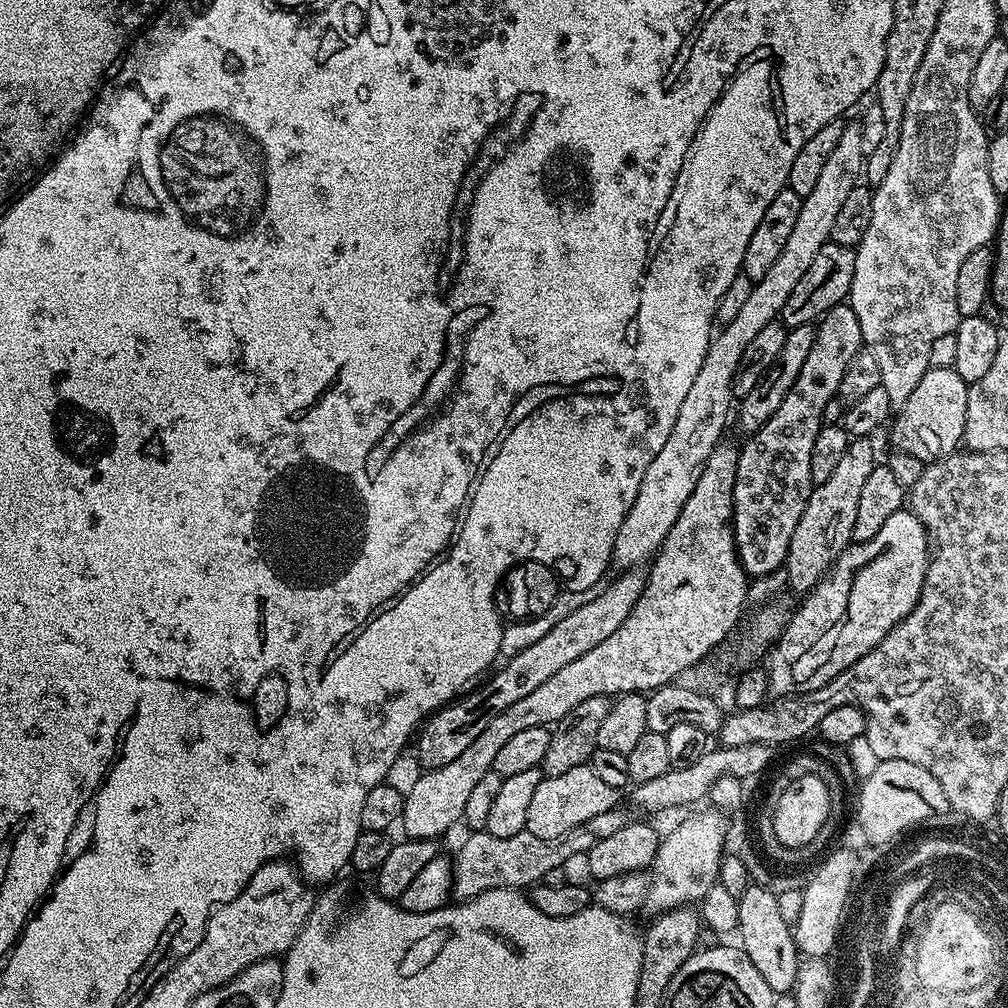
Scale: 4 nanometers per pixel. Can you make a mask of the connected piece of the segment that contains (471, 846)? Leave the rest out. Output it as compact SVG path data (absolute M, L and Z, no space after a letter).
M620 810L597 814L582 826L574 826L566 834L553 840L534 838L529 832L514 834L514 838L494 838L494 834L483 830L471 833L472 837L457 850L452 860L452 895L457 901L473 900L486 890L514 888L528 890L541 883L550 870L563 868L566 858L573 854L589 852L602 838L610 838L626 822Z

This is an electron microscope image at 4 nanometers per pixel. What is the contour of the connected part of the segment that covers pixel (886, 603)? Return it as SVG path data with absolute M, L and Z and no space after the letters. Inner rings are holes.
M911 510L890 514L889 520L884 523L882 530L878 530L878 534L874 534L874 538L849 544L826 575L801 599L804 601L800 608L798 604L788 618L784 633L771 649L766 662L769 693L776 698L801 696L803 692L813 692L826 686L826 682L854 666L858 658L874 650L874 646L878 646L878 642L882 642L882 638L886 638L886 634L890 634L890 630L898 626L898 622L902 622L910 610L914 610L927 569L928 535L922 522Z

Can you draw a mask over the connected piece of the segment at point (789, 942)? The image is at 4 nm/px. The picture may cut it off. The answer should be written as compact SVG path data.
M749 883L739 898L738 918L739 947L743 948L750 962L754 962L758 974L766 978L766 986L770 986L773 994L791 993L802 956L797 949L793 929L782 920L781 911L778 910L778 896L758 883Z

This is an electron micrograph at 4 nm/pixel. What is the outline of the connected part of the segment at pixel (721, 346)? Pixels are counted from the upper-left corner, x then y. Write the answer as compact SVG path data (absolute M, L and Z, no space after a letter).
M845 123L842 139L830 153L818 183L814 190L810 190L810 194L802 199L802 210L798 210L794 234L786 238L786 246L782 246L782 254L778 254L778 262L774 262L774 266L766 270L766 278L753 283L750 298L746 298L746 303L734 317L734 322L723 325L713 335L712 343L706 350L706 358L690 386L690 394L686 394L682 401L670 435L662 445L662 450L658 450L658 458L654 458L654 462L650 462L646 469L642 486L638 486L638 498L634 498L634 506L630 506L630 514L626 514L618 530L612 551L612 564L618 566L617 569L635 568L655 557L670 526L674 526L678 514L682 514L682 506L686 506L686 498L694 494L694 485L702 474L702 466L706 466L706 458L710 458L710 450L714 450L714 446L721 443L723 436L720 435L728 424L728 411L731 408L733 411L732 383L738 370L738 362L742 362L742 353L758 335L758 330L766 327L766 322L779 317L782 306L786 306L786 298L790 298L790 293L794 290L794 285L814 263L818 250L822 250L822 246L831 241L834 218L844 199L850 195L850 190L854 190L861 183L865 159L859 123Z

